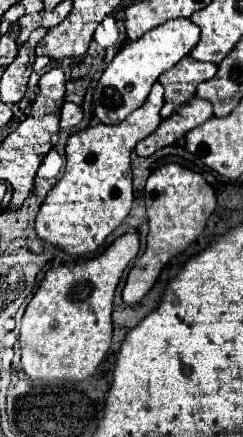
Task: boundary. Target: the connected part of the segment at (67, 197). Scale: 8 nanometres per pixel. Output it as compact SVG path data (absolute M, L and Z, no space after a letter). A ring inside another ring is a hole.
M154 83L146 103L116 125L94 125L70 135L66 143L66 169L62 179L46 195L36 217L36 233L46 243L64 249L70 255L94 253L106 237L128 217L134 201L130 153L138 141L148 137L162 123L160 109L164 89Z

